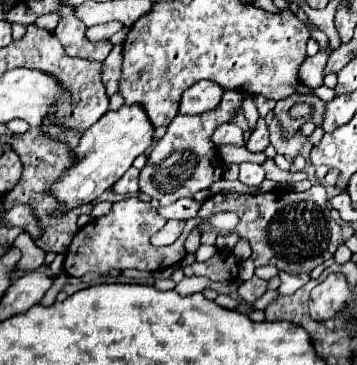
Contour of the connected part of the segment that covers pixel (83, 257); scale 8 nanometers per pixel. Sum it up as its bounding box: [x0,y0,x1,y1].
[63,197,201,277]

